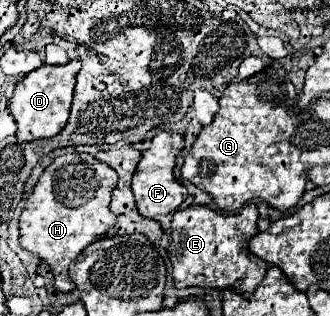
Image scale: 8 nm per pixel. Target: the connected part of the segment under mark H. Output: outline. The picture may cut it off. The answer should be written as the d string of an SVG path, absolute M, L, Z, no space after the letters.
M82 152L58 156L40 176L26 208L20 216L20 244L48 262L56 288L72 292L74 282L68 278L68 266L92 242L100 240L114 224L110 212L110 196L116 188L118 174L98 158Z

